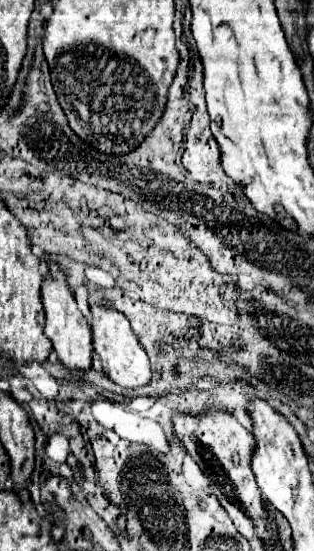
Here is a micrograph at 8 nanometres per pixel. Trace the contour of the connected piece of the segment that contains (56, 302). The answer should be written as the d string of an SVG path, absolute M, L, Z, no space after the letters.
M48 262L48 276L42 282L40 288L42 306L46 310L46 326L44 334L50 338L60 362L68 368L80 368L86 370L92 366L92 332L86 316L78 310L76 300L72 296L72 290L66 282L66 272L56 262Z

